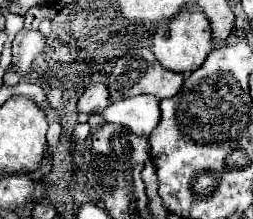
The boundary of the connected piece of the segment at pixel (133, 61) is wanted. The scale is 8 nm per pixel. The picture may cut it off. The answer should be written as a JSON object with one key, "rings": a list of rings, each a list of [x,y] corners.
{"rings":[[[145,28],[145,34],[141,34],[141,40],[139,40],[139,46],[131,46],[127,54],[119,54],[119,58],[115,60],[115,66],[109,74],[109,80],[107,80],[107,86],[109,86],[109,94],[111,94],[111,102],[117,102],[117,100],[125,100],[125,98],[133,98],[137,94],[153,94],[157,96],[159,100],[161,98],[171,98],[179,92],[179,88],[183,86],[183,74],[173,74],[171,70],[165,70],[155,54],[151,52],[151,38],[149,38],[149,30]]]}

